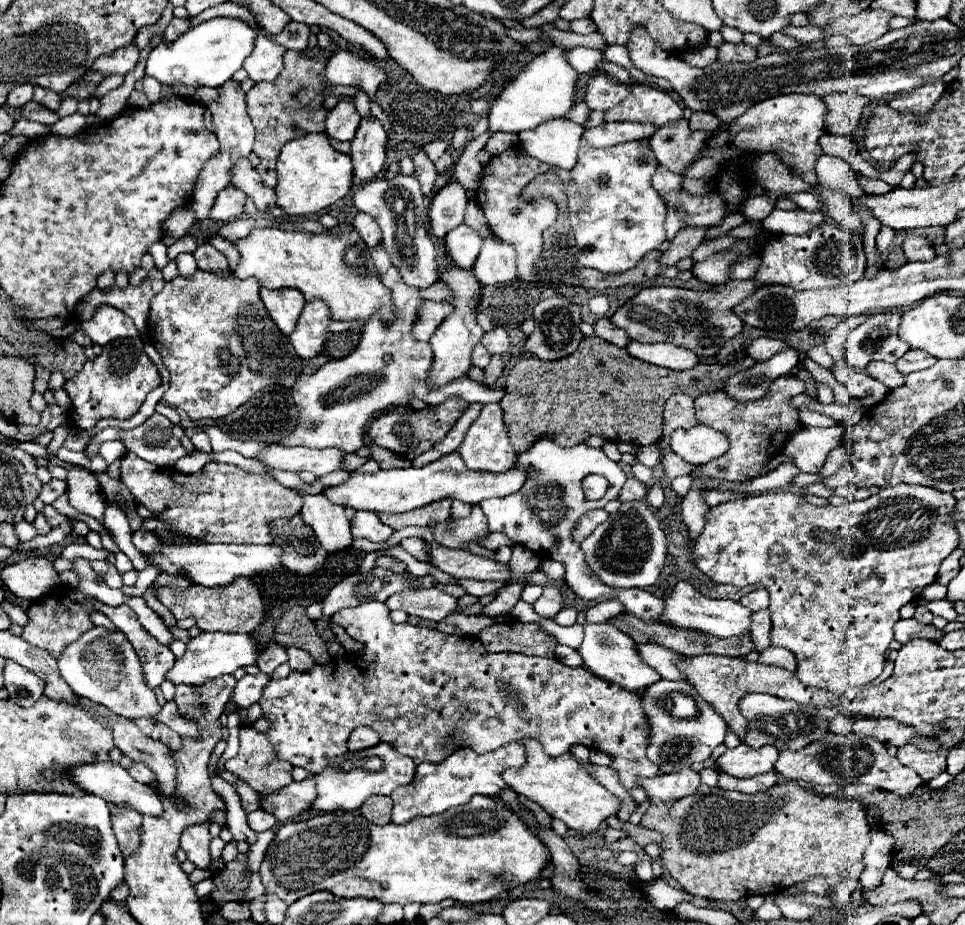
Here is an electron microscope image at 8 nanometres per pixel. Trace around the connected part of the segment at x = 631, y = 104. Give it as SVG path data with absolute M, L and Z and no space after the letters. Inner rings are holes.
M631 84L627 100L605 112L605 122L653 122L661 128L667 122L679 120L683 108L663 90L645 84Z

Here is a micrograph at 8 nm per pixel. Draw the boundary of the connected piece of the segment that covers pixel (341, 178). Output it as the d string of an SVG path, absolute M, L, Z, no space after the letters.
M305 134L297 140L287 142L281 148L277 160L277 206L289 216L311 216L317 214L351 190L353 164L347 154L331 148L327 134Z

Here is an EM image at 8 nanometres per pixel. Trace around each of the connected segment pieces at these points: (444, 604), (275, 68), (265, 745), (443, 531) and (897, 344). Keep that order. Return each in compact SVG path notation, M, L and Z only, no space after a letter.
M437 586L427 590L411 590L411 592L395 592L387 598L389 610L403 610L407 614L415 614L419 618L427 618L433 622L441 622L445 616L453 612L461 614L475 614L483 612L483 604L473 606L459 606L459 600L447 592L441 592Z
M257 38L253 52L243 62L243 68L249 72L249 78L253 82L271 82L279 76L283 70L283 54L287 48L279 46L271 38Z
M245 726L239 730L239 740L239 754L227 760L227 770L245 780L253 790L279 790L293 780L293 766L275 758L275 750L265 734L259 734L251 726Z
M473 504L471 516L467 516L463 520L449 518L443 524L429 524L429 528L435 536L435 542L439 542L447 548L455 548L455 550L467 550L467 546L471 542L481 544L481 540L489 534L485 516L483 516L479 504Z
M899 312L873 314L865 324L855 328L845 344L845 358L855 370L865 370L873 360L897 362L909 344L899 340Z

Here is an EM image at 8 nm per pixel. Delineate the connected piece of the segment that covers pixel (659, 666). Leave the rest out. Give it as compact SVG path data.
M639 644L639 654L643 658L645 664L651 664L651 668L655 668L661 678L665 680L685 680L685 676L681 674L681 670L675 666L677 660L681 660L683 656L665 648L665 646L659 646L659 644Z

